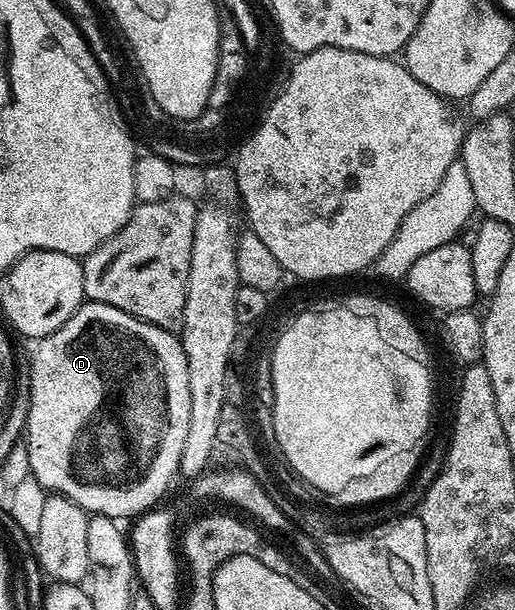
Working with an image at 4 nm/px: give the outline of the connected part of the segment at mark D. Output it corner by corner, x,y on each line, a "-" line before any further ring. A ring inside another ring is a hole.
87,300
74,312
72,319
68,319
68,323
64,323
64,327
60,327
52,335
41,338
37,345
38,350
35,351
34,358
31,359
30,366
28,366
31,405
24,434
24,444
33,480
38,480
44,488
50,489
46,491
67,497
69,501
76,503
90,515
134,519
145,513
147,509
155,508
161,502
158,500
169,491
170,484
179,476
181,452
184,448
184,439
188,434
190,411
188,359
182,350
181,340
166,329
161,329
152,323
141,321
120,311
120,307
108,307
108,303
-
58,425
63,425
64,428
71,429
74,433
86,434
83,437
70,437
67,441
61,441
58,438

